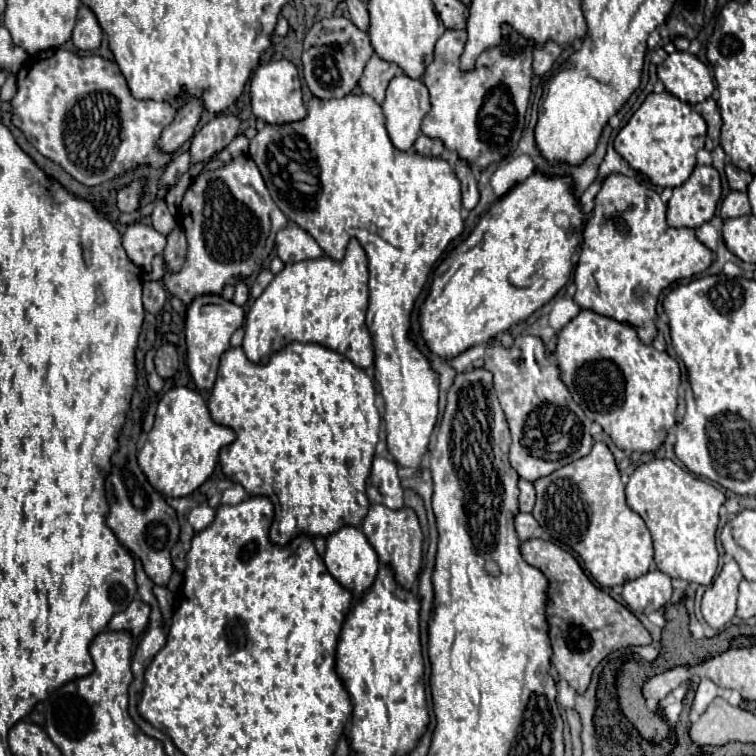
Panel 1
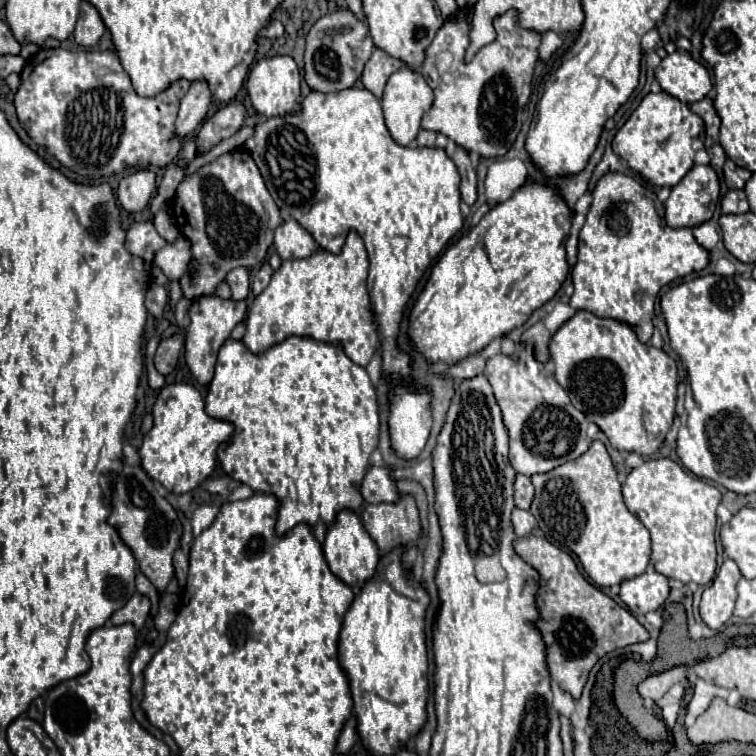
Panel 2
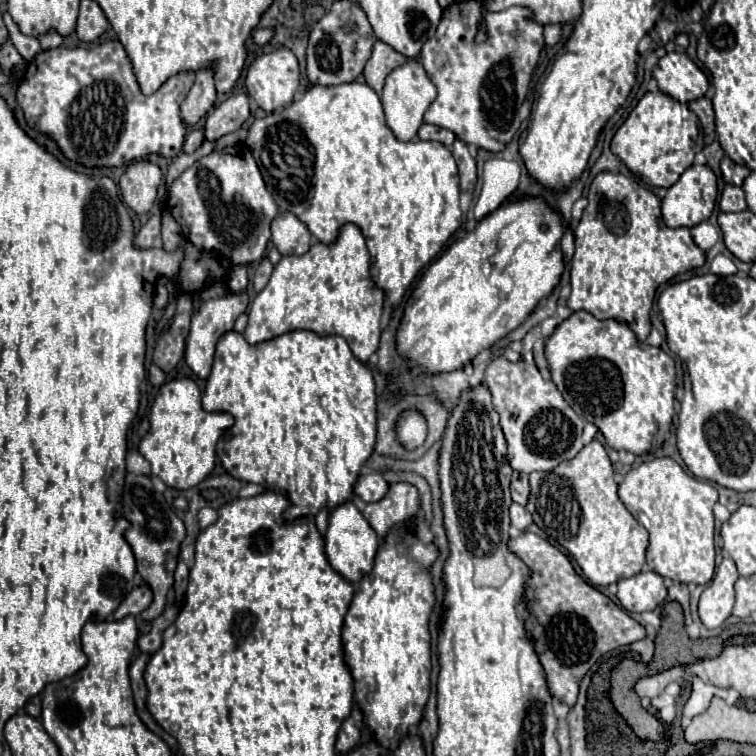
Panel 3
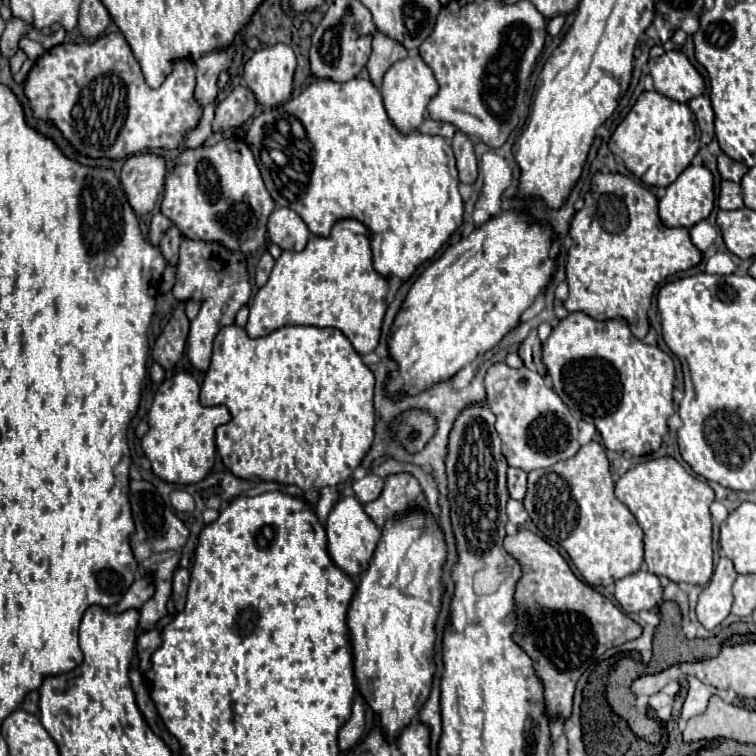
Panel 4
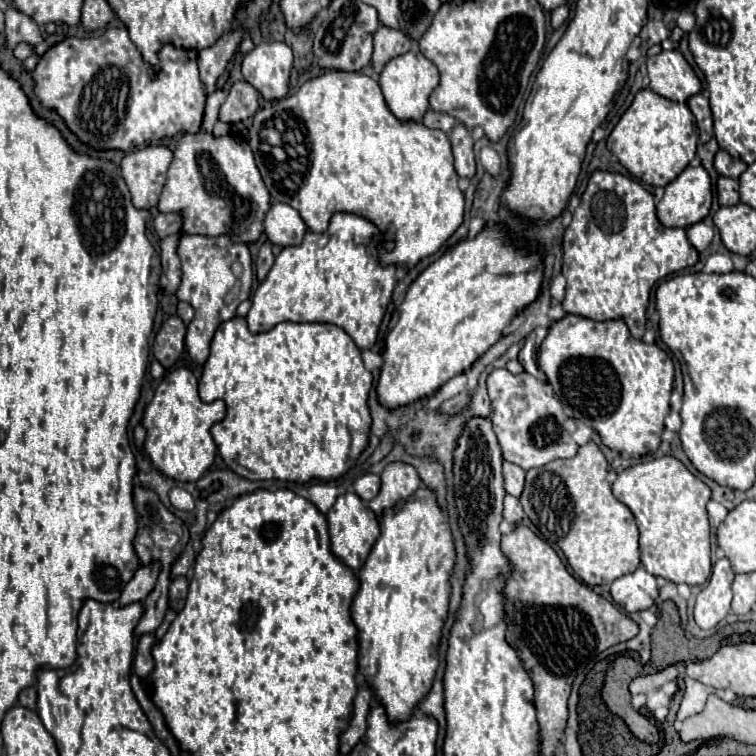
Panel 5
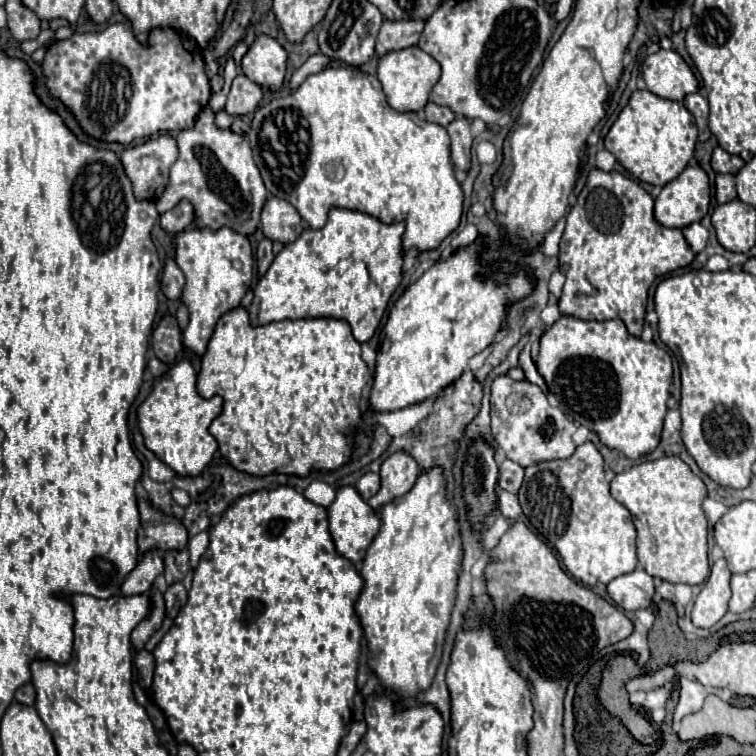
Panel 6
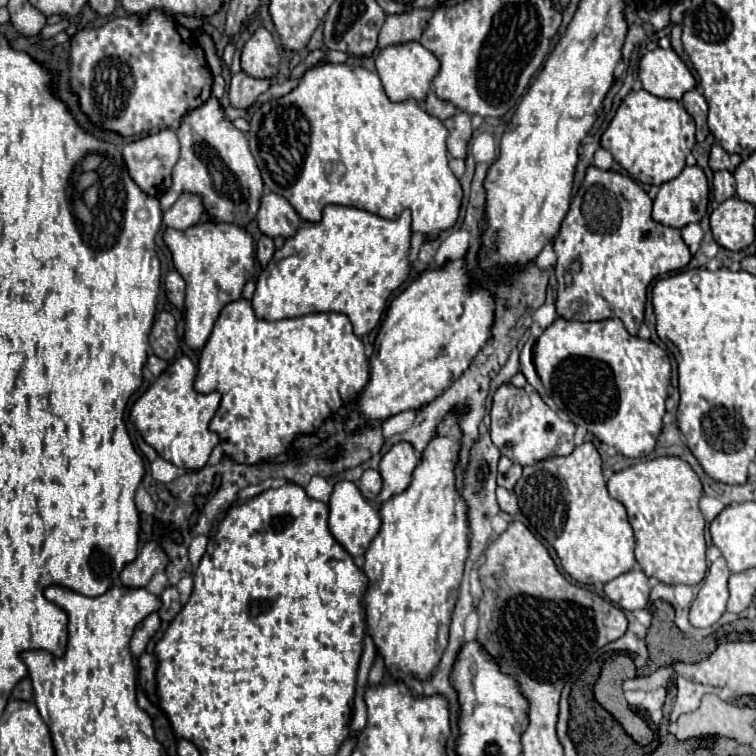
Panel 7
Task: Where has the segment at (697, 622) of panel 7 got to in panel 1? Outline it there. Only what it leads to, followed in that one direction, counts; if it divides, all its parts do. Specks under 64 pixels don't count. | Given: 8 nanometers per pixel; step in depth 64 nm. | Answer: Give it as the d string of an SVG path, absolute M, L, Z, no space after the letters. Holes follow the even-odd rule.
M726 560L712 586L706 588L702 598L702 616L712 628L722 630L734 618L738 586L742 578L744 576L738 564L734 560Z

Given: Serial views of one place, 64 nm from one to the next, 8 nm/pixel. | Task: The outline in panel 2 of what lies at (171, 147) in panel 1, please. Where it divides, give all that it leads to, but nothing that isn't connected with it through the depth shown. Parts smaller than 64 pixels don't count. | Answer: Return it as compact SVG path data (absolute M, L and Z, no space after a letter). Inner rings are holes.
M194 82L190 86L190 90L186 92L186 96L180 102L180 112L176 118L176 136L180 136L180 140L186 140L188 136L192 136L196 132L196 128L200 126L202 118L206 116L208 108L212 104L210 92L206 88L204 82Z

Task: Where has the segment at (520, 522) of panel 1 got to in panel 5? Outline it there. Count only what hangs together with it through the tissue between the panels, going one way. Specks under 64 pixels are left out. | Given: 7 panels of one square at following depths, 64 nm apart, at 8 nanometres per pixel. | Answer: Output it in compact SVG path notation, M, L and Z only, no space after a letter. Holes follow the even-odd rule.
M506 494L506 498L504 498L504 520L512 522L512 524L520 524L522 518L524 518L524 510L522 510L520 500Z

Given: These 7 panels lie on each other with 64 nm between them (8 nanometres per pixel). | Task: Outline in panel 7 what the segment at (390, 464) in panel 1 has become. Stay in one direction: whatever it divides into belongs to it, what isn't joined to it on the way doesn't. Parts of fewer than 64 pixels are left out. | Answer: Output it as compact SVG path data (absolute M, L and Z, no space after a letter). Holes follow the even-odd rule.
M366 470L362 474L362 478L358 480L358 488L366 500L372 500L382 488L382 478L380 478L378 470Z

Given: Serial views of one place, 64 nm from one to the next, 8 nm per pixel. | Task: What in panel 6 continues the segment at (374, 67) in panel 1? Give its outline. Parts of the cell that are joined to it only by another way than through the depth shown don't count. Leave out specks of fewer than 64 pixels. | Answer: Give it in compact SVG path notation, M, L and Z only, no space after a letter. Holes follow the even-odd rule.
M384 20L380 34L376 38L376 56L382 58L388 52L404 50L404 48L418 44L422 28L424 28L424 22L414 22L414 20L390 22L390 20Z

